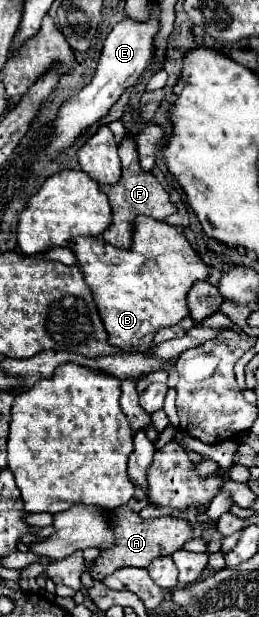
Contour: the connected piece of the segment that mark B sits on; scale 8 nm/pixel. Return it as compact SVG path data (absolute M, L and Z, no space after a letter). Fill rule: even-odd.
M138 215L132 231L132 247L118 249L108 245L100 237L70 239L70 249L78 259L78 267L84 269L84 281L94 295L94 303L108 331L108 343L122 351L146 351L152 345L154 333L164 325L176 325L188 313L186 295L194 281L208 277L206 263L190 247L182 231L166 221L156 221L146 215Z

